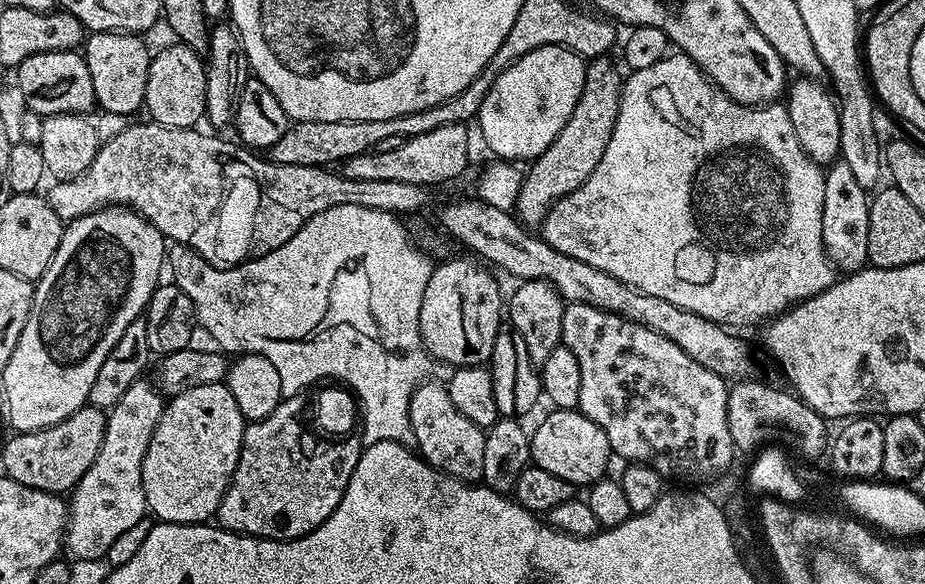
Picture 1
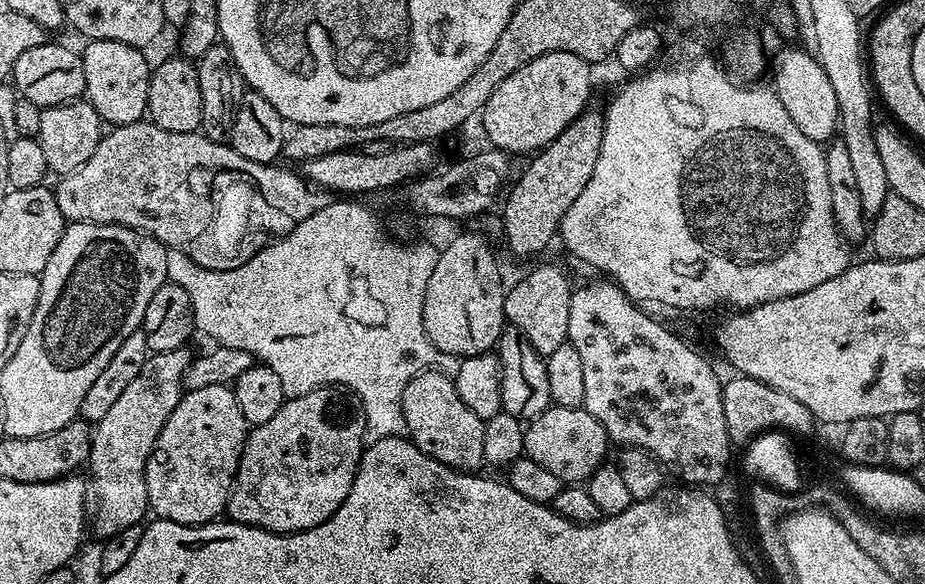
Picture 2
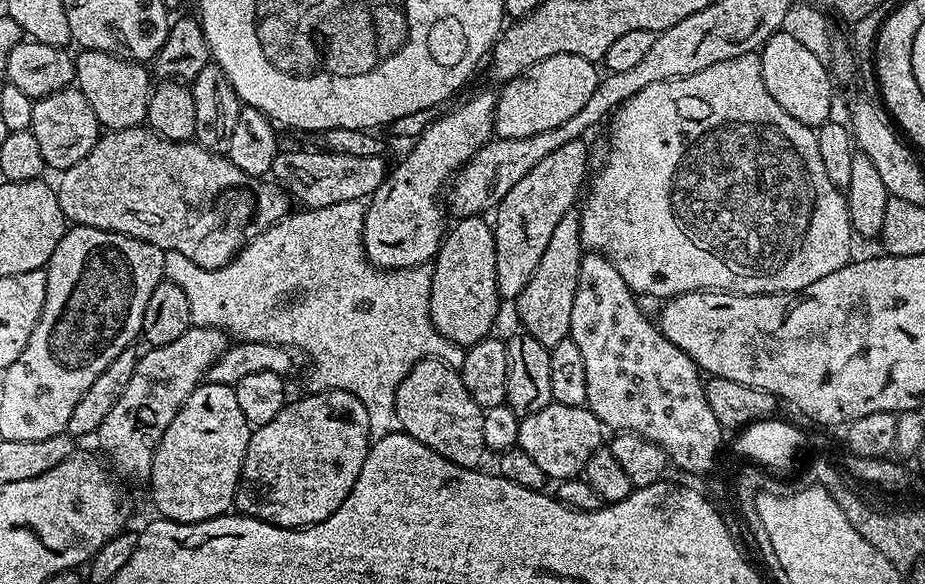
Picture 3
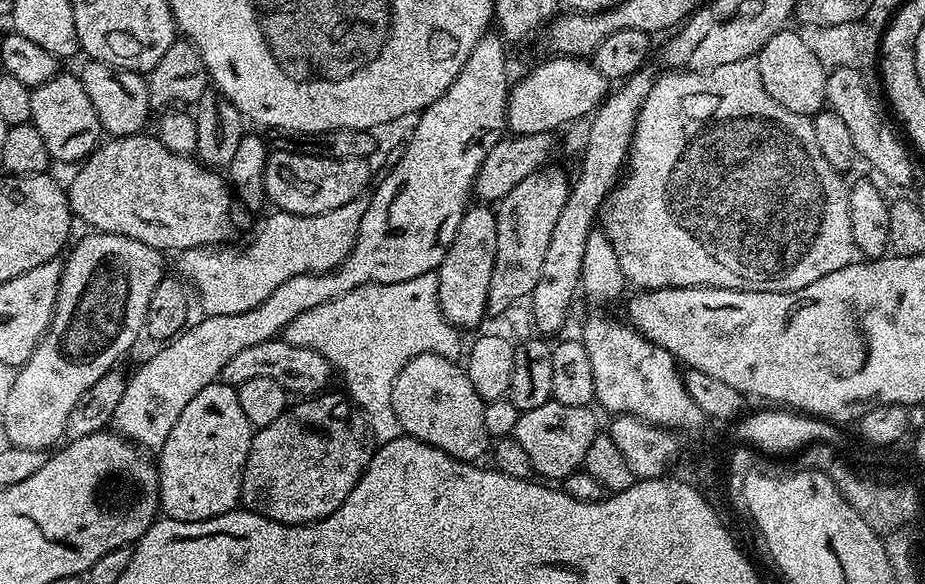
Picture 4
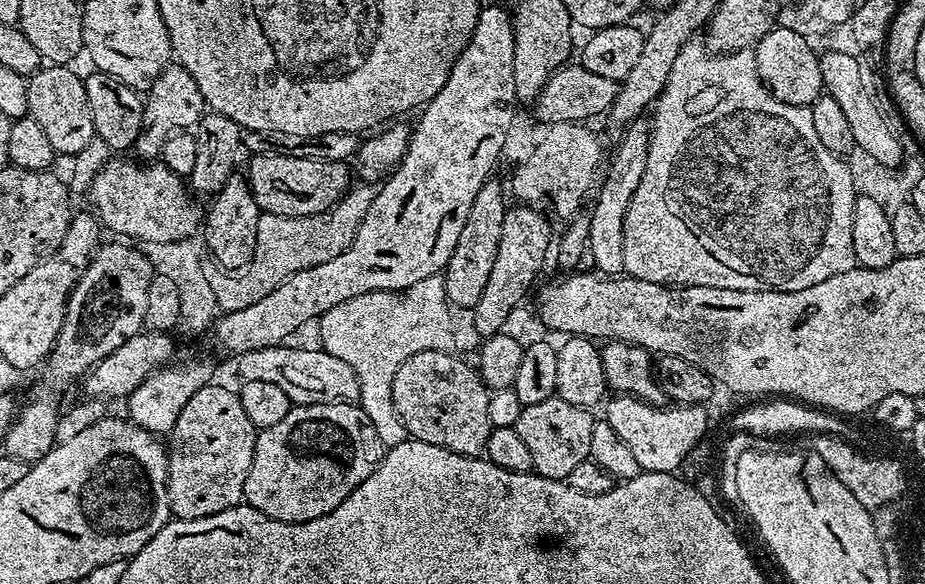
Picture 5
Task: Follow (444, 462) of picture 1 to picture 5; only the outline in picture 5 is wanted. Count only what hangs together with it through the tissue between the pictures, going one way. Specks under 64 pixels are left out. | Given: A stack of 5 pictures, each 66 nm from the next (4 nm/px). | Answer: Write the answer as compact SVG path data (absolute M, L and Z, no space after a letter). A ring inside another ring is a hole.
M426 350L406 358L398 374L394 374L392 387L394 410L402 418L411 439L430 442L430 446L442 446L446 450L454 450L454 454L479 457L487 449L488 439L493 430L488 401L490 390L484 385L479 371L473 365L471 368L466 361L452 355L451 351Z

